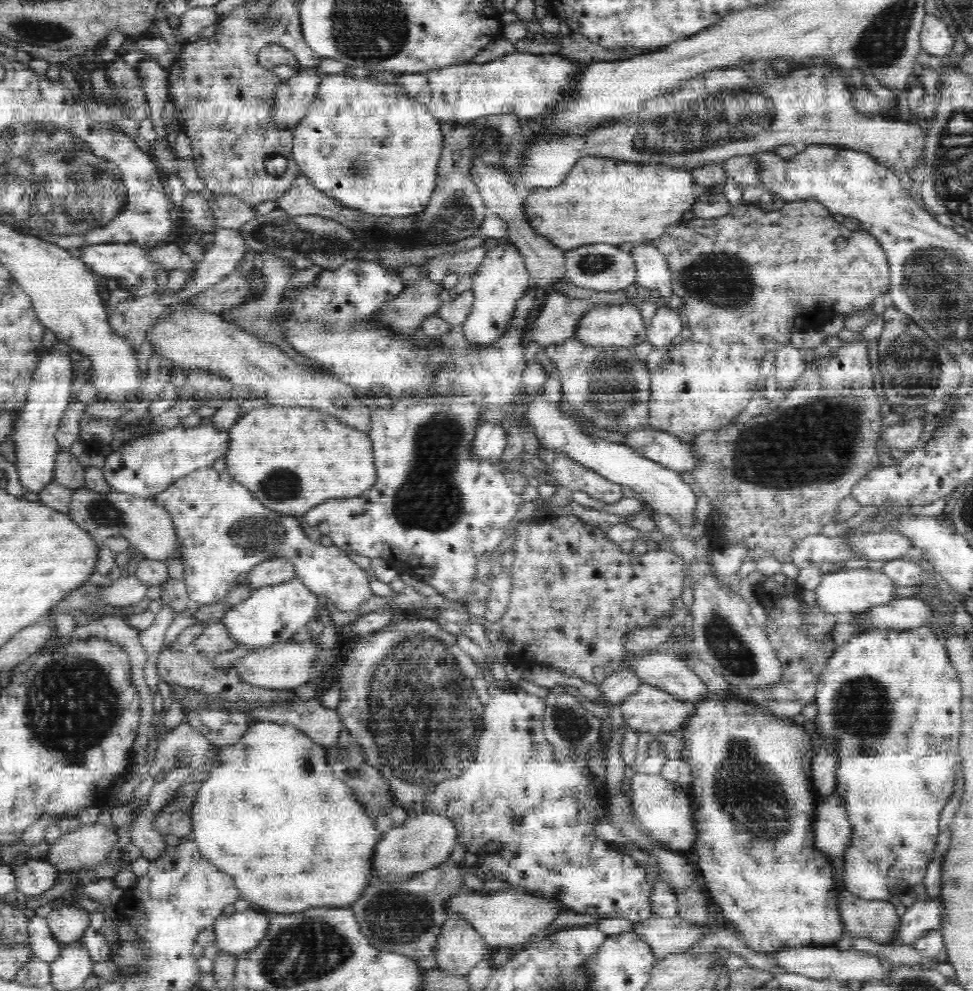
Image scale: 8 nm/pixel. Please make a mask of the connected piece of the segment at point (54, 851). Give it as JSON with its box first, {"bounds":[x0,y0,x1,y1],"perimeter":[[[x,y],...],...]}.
{"bounds":[46,821,119,873],"perimeter":[[[98,821],[82,824],[51,844],[46,859],[62,873],[92,868],[117,846],[119,830],[118,826],[108,828]]]}

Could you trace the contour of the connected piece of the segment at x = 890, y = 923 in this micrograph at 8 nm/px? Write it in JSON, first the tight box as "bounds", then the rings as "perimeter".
{"bounds":[842,889,902,943],"perimeter":[[[848,889],[842,891],[844,923],[847,932],[856,939],[873,939],[880,943],[900,940],[902,916],[896,913],[896,900],[859,898]]]}

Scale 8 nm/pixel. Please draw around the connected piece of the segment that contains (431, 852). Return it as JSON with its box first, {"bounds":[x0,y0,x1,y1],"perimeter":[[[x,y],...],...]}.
{"bounds":[374,811,459,879],"perimeter":[[[429,811],[408,816],[404,822],[386,831],[384,838],[380,840],[380,846],[376,846],[374,876],[384,879],[395,877],[404,879],[443,866],[450,860],[450,854],[458,843],[459,829],[448,815]]]}

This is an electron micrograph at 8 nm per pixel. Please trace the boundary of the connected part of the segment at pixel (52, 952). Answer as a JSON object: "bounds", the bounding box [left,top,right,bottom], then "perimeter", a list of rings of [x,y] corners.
{"bounds":[28,916,67,963],"perimeter":[[[42,916],[30,918],[28,933],[30,949],[39,960],[52,963],[57,960],[61,950],[67,947],[67,944],[54,937],[48,920]]]}

